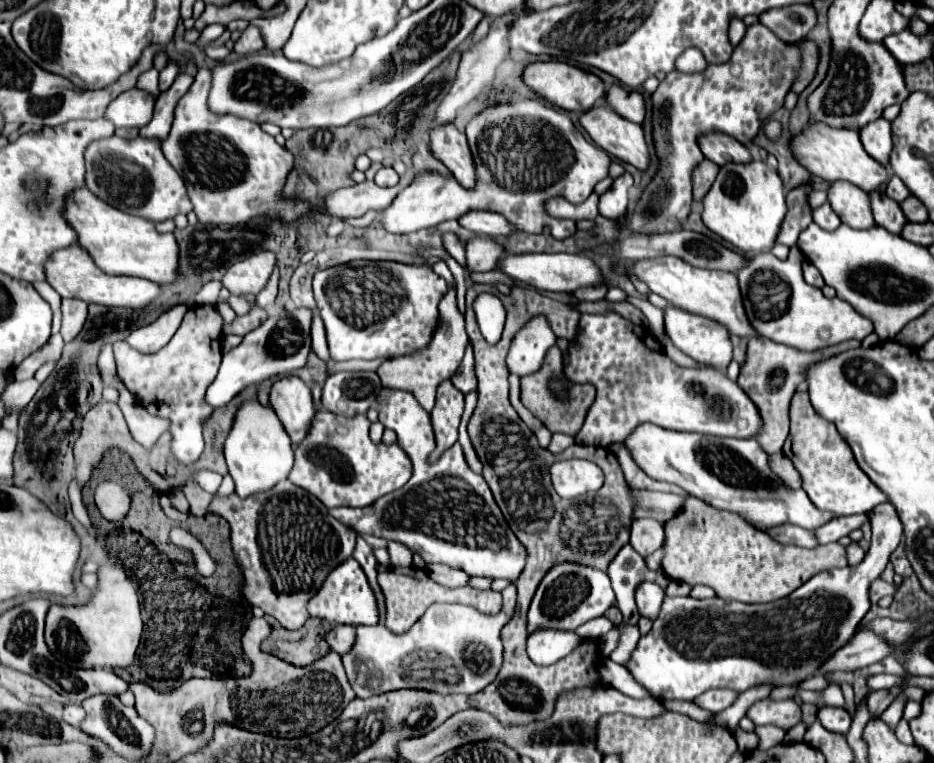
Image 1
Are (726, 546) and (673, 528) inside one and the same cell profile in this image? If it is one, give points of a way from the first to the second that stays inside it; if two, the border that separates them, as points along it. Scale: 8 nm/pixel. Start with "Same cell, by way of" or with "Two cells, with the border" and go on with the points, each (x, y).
Same cell, by way of (693, 530)

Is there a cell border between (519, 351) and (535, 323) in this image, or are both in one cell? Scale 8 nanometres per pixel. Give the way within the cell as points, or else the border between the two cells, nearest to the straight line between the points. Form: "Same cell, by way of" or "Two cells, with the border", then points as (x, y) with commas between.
Same cell, by way of (521, 342)

